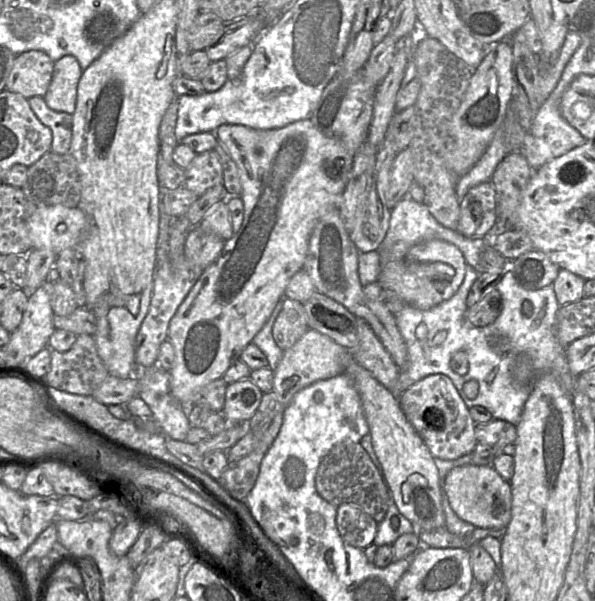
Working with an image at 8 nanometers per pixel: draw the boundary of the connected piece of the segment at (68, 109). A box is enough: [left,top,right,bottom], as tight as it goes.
[45,55,82,114]

